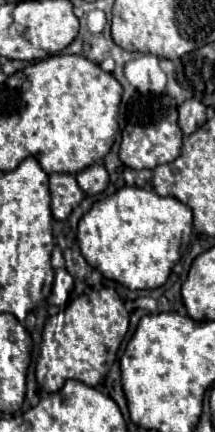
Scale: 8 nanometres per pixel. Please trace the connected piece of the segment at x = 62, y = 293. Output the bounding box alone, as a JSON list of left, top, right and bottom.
[48,268,74,306]

